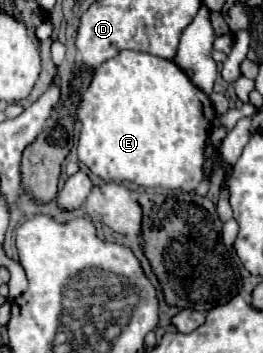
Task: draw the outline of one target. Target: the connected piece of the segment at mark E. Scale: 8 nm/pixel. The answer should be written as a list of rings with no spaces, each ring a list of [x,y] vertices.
[[[121,50],[95,70],[83,94],[77,118],[83,124],[79,136],[79,160],[105,182],[133,182],[137,186],[161,186],[171,190],[195,190],[203,178],[203,148],[215,110],[205,92],[173,62],[139,50]]]

